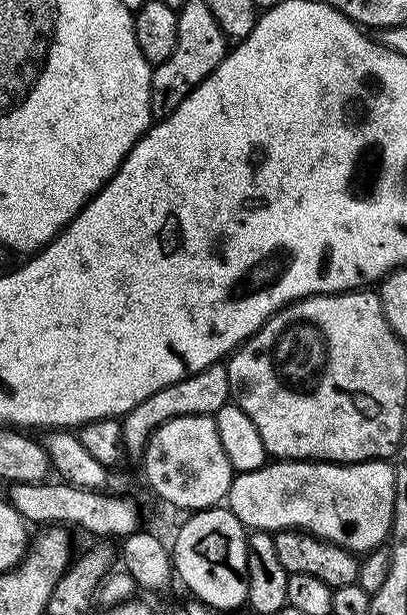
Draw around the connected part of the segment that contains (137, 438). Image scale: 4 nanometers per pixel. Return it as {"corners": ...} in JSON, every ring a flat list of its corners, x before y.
{"corners":[[224,361,211,364,197,374,188,374,186,378,168,385,167,388,159,388,159,392,152,393,122,417,121,430,124,432,126,453,130,457,132,455,140,457,145,451,150,436,169,419,177,418,179,415,216,416,219,408,230,405,230,388,229,368]]}

